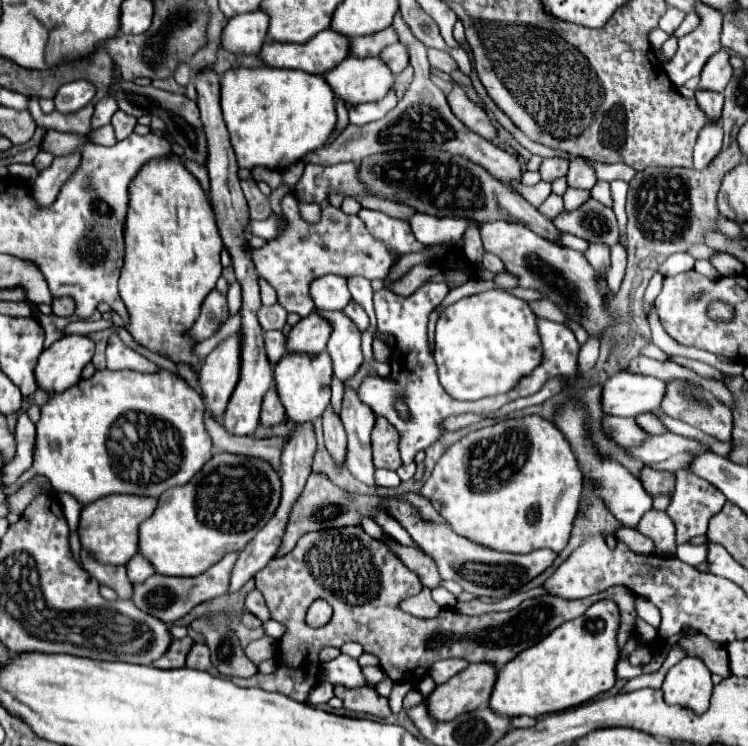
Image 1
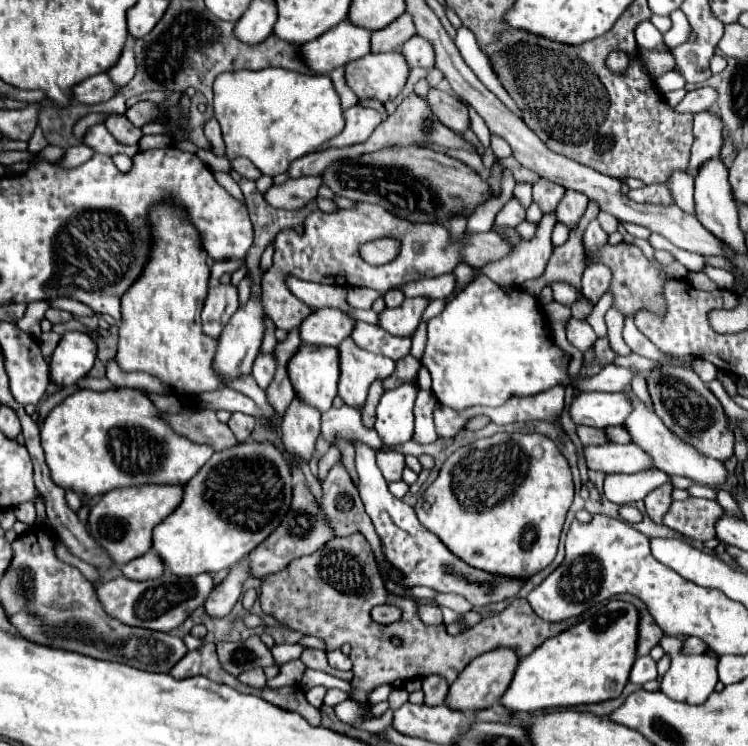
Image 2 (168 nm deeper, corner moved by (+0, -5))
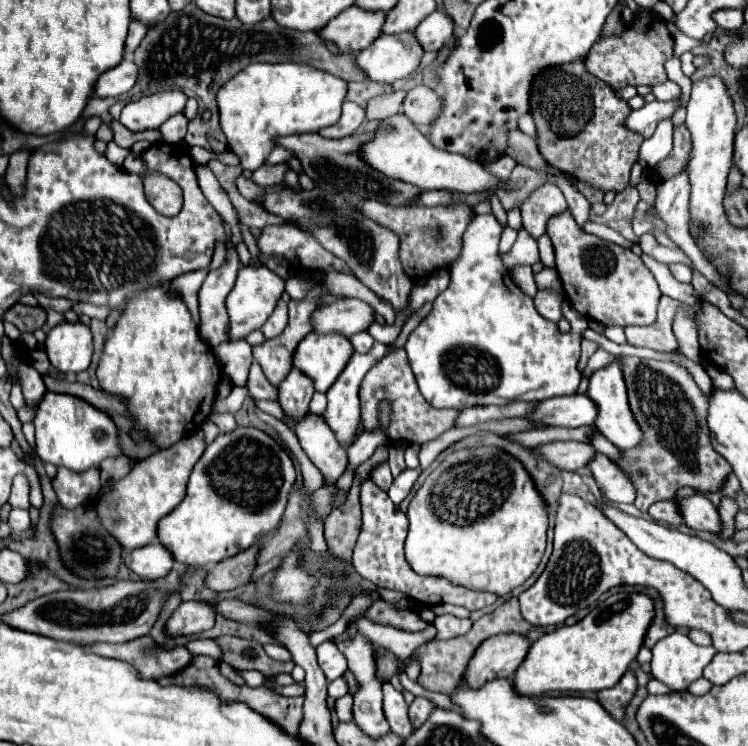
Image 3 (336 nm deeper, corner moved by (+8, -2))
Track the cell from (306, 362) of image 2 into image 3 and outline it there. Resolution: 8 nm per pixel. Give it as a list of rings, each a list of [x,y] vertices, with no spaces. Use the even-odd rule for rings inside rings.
[[[309,332],[293,354],[293,368],[309,376],[317,392],[327,392],[343,370],[343,364],[347,364],[351,350],[351,342],[345,336]]]

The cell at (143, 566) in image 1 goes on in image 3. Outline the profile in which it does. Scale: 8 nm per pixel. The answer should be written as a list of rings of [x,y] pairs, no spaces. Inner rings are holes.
[[[155,542],[143,548],[137,548],[135,552],[129,552],[125,556],[125,564],[139,578],[153,580],[153,578],[165,576],[173,568],[173,556],[159,542]]]

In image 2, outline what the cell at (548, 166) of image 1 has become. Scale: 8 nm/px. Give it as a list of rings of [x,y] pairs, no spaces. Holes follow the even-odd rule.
[[[539,179],[533,185],[533,201],[539,205],[539,209],[543,213],[553,213],[563,195],[565,195],[563,187],[559,187],[547,179]]]

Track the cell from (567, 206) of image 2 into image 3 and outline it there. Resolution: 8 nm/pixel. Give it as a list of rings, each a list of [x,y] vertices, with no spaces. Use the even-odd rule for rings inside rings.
[[[569,210],[547,222],[547,234],[555,246],[555,268],[563,280],[565,296],[583,316],[599,320],[605,326],[649,326],[655,322],[661,290],[641,256],[583,232]]]

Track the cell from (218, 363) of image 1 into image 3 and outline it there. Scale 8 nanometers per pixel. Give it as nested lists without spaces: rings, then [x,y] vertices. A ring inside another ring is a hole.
[[[243,266],[239,270],[235,288],[229,292],[227,296],[227,314],[229,314],[229,340],[243,340],[245,336],[249,336],[255,330],[261,330],[261,326],[265,324],[265,320],[271,316],[277,300],[281,298],[285,290],[285,280],[279,278],[275,272],[271,272],[269,268],[255,268],[255,266]]]

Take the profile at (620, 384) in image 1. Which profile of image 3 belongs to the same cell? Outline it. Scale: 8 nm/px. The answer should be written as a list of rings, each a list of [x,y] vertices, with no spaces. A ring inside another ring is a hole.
[[[571,394],[571,396],[555,396],[543,400],[537,410],[527,416],[529,420],[543,422],[547,426],[585,426],[593,424],[599,410],[597,404],[587,394]]]

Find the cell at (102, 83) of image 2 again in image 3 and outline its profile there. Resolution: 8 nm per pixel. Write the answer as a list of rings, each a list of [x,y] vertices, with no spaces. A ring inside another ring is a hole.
[[[123,60],[121,64],[117,64],[115,68],[103,72],[99,76],[99,80],[95,82],[95,88],[93,88],[93,94],[99,96],[99,98],[105,98],[105,96],[119,96],[119,94],[125,94],[133,88],[137,80],[137,70],[135,70],[135,64],[131,60]]]

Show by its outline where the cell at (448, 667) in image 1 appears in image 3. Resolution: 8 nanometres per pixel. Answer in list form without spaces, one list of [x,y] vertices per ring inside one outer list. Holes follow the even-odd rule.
[[[417,696],[417,698],[413,700],[413,704],[409,706],[409,716],[411,716],[415,728],[419,728],[419,726],[431,716],[431,712],[433,712],[435,708],[437,708],[437,706],[435,706],[431,700]]]

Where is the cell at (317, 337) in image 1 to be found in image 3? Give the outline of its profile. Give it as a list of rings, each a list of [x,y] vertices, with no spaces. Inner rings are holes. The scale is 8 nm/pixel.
[[[357,298],[337,300],[329,306],[317,308],[311,314],[313,332],[317,334],[343,334],[351,336],[355,332],[367,330],[367,326],[373,322],[373,308]]]

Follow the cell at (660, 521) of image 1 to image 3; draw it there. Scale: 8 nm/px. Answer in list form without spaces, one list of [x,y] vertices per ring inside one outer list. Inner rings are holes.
[[[623,358],[621,360],[631,410],[635,412],[635,420],[643,428],[647,436],[647,444],[643,448],[635,448],[635,452],[623,452],[623,458],[617,462],[621,468],[631,472],[631,480],[635,480],[637,500],[635,506],[641,512],[647,512],[651,504],[659,500],[671,500],[675,490],[681,486],[691,486],[701,492],[717,490],[727,474],[731,474],[731,466],[719,452],[715,452],[707,428],[707,396],[695,384],[685,368],[673,362],[645,360],[645,358]]]

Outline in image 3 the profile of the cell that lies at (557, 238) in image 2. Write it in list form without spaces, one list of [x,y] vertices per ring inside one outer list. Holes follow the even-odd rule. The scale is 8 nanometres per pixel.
[[[543,234],[539,240],[539,252],[541,252],[541,260],[545,266],[553,266],[553,244],[551,244],[551,238],[547,234]]]

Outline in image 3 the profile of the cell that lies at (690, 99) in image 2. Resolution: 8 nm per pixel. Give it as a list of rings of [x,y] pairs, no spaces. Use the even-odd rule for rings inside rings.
[[[681,96],[675,98],[675,100],[669,100],[669,102],[661,102],[661,100],[653,100],[649,104],[645,104],[643,108],[639,110],[633,110],[627,118],[627,128],[639,132],[641,136],[649,138],[653,132],[655,132],[655,126],[665,120],[665,118],[671,118],[677,108],[681,104]]]

